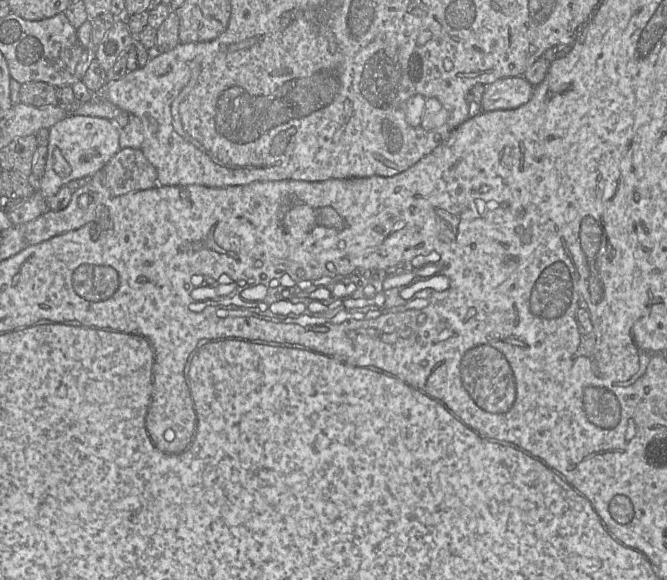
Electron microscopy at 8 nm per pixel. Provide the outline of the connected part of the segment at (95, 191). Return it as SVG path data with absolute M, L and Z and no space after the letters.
M103 168L89 177L89 181L76 190L71 197L68 206L59 211L46 210L41 216L27 222L21 226L23 234L29 245L35 245L46 241L54 236L72 231L84 226L87 223L99 225L101 222L104 205L114 196L112 196L109 187L106 184L106 177Z

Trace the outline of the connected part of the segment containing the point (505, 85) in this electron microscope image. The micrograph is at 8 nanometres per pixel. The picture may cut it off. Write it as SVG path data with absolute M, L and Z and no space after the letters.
M523 76L501 78L485 85L480 111L510 110L526 104L534 91Z

